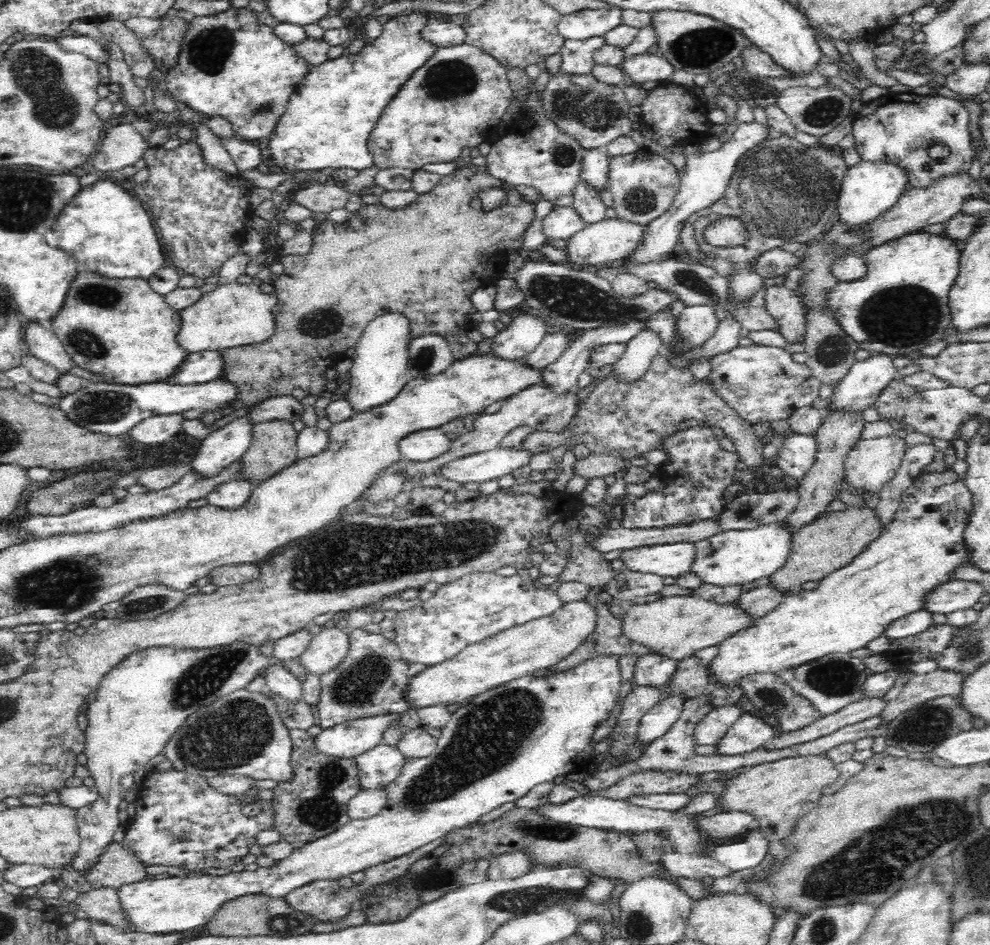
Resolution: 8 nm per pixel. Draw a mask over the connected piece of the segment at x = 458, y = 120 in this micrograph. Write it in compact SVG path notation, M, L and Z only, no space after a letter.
M466 43L439 47L432 61L404 84L378 120L368 142L374 165L379 169L404 167L416 170L431 162L454 160L464 147L472 148L484 142L488 132L501 122L506 108L513 103L513 92L505 66L481 48Z

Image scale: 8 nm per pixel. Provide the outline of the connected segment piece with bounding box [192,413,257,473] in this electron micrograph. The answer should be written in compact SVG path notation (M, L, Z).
M252 413L230 420L201 440L200 452L192 468L204 473L215 473L229 462L240 459L252 444L256 419Z

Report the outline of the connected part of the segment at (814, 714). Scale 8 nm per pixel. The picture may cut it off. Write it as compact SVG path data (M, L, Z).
M751 672L739 675L736 678L736 683L744 690L744 693L753 704L778 719L780 723L780 726L777 727L778 735L780 733L790 734L790 732L800 730L818 718L820 712L806 698L802 698L802 696L798 696L796 692L792 691L790 686L776 677L773 672Z

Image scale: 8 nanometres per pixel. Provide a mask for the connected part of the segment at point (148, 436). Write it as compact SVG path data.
M159 414L146 418L144 422L131 428L128 434L135 442L160 444L174 435L182 433L186 422L188 422L188 418L184 414Z

